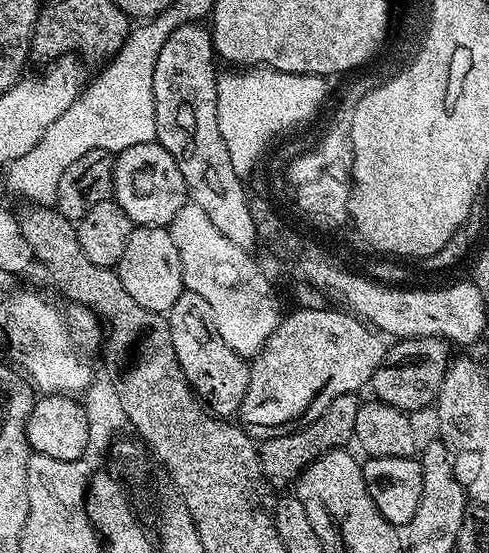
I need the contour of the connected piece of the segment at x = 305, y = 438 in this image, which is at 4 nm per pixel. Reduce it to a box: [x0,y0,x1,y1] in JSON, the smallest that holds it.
[258,394,360,488]

